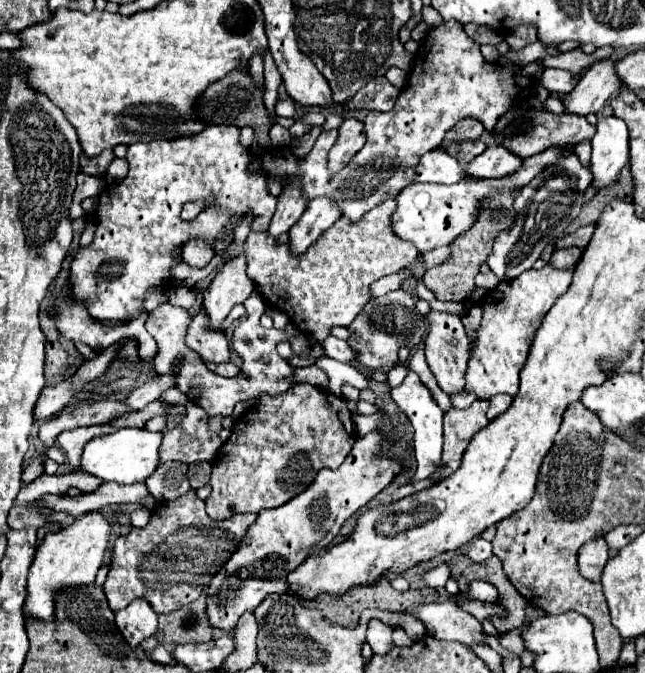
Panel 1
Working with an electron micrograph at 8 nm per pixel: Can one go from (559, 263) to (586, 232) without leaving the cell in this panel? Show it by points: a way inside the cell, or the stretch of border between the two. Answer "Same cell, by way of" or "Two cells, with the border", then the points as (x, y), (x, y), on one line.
Two cells, with the border (553, 249), (558, 250), (567, 249), (568, 247), (580, 247), (580, 249), (583, 250)

